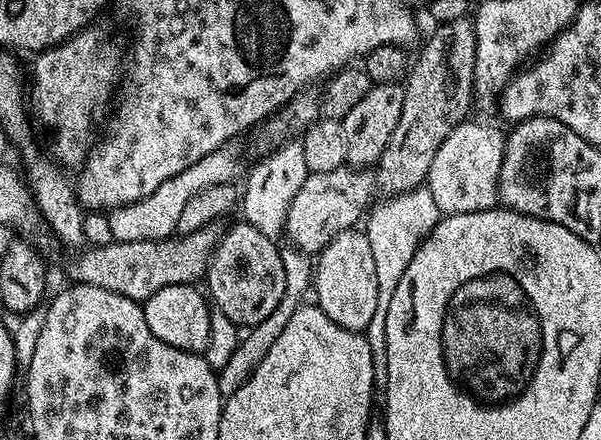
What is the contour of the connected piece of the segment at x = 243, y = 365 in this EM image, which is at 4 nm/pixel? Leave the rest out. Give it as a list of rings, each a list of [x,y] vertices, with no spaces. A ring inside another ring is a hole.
[[[294,248],[284,249],[282,255],[283,263],[285,264],[285,296],[281,296],[281,304],[277,304],[277,308],[269,317],[261,320],[261,324],[252,326],[246,331],[247,339],[232,352],[231,359],[223,367],[218,367],[219,390],[225,396],[237,392],[237,388],[241,388],[241,384],[257,368],[257,364],[261,364],[265,352],[269,352],[269,348],[273,348],[273,340],[277,340],[277,336],[281,336],[285,324],[289,324],[289,316],[293,316],[295,309],[306,299],[303,297],[306,294],[308,297],[309,291],[312,289],[312,259],[304,254],[302,250],[296,250]]]

